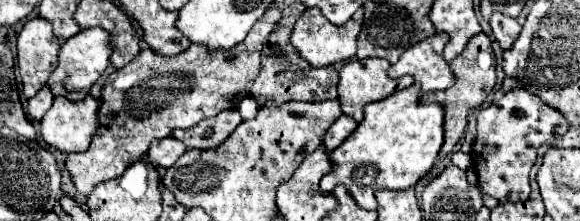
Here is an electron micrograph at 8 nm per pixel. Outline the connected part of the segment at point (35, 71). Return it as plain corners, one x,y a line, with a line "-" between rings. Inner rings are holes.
30,19
18,35
18,69
22,75
24,97
40,91
58,63
60,41
52,35
46,19

